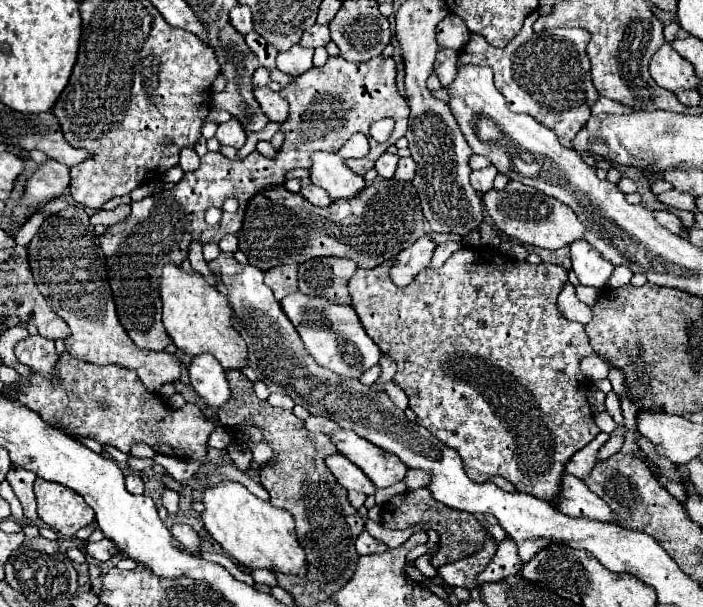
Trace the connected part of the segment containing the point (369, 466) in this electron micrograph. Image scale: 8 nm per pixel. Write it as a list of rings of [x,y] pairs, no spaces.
[[[340,428],[330,434],[330,440],[334,442],[340,454],[354,462],[374,482],[376,488],[396,484],[408,472],[408,468],[394,454],[382,452],[382,448],[356,436],[356,432]]]

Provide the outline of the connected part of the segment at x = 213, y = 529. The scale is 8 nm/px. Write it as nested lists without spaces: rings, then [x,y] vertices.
[[[238,482],[208,484],[202,490],[204,512],[200,514],[204,530],[246,568],[268,568],[286,574],[306,572],[306,556],[294,532],[294,518],[284,508],[274,508],[270,502],[256,498]]]

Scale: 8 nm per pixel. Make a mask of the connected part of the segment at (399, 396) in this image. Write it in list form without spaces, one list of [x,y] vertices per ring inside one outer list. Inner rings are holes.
[[[388,382],[386,384],[386,392],[388,392],[390,400],[394,402],[394,406],[398,406],[400,410],[406,410],[408,408],[408,396],[394,382]]]

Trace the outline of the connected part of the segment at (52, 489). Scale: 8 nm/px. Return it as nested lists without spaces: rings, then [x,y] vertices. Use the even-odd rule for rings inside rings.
[[[36,478],[34,492],[38,500],[38,516],[52,530],[74,536],[80,528],[94,522],[94,510],[74,490]]]

